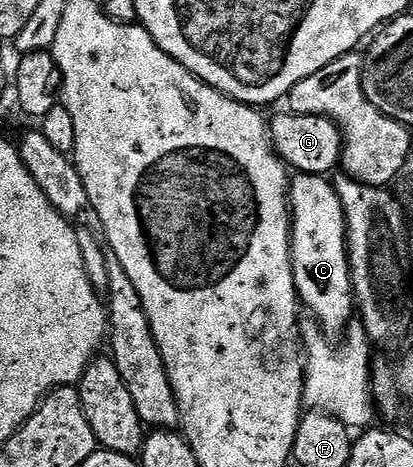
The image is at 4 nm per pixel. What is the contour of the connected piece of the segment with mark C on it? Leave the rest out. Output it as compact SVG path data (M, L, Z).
M296 173L289 182L289 209L291 212L291 267L295 273L295 293L298 301L302 303L313 317L319 321L319 326L329 336L339 336L346 328L352 314L355 310L354 291L351 288L351 270L350 270L350 257L347 253L347 224L345 221L345 212L342 202L336 193L334 183L329 181L322 174L300 174Z

